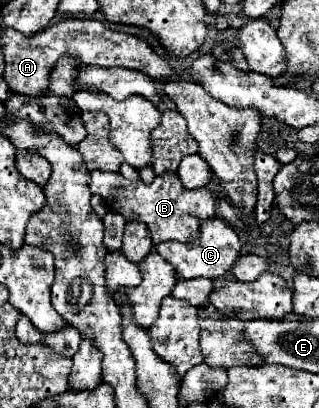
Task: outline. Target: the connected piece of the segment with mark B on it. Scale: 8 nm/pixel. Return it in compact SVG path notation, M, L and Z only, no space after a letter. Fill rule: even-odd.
M93 171L89 187L91 187L91 193L107 201L111 211L121 213L125 219L137 219L137 221L147 223L153 243L171 241L171 239L187 243L189 239L195 239L199 231L199 221L211 217L211 213L215 213L217 209L215 199L209 189L187 191L181 185L179 175L173 171L167 171L165 175L157 175L151 185L145 185L143 181L129 181L121 173ZM191 213L197 213L197 217Z

